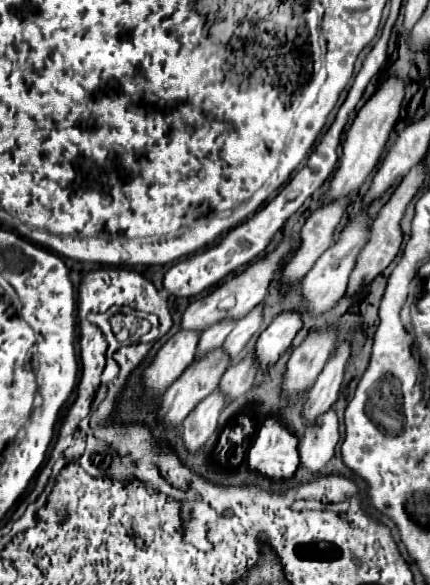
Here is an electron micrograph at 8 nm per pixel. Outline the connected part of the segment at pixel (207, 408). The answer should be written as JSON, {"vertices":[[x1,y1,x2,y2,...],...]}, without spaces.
{"vertices":[[213,391,197,403,197,407,183,421,183,441,191,453,197,453,201,445,213,435,217,429,217,421,221,411,227,405,227,395,223,391]]}

